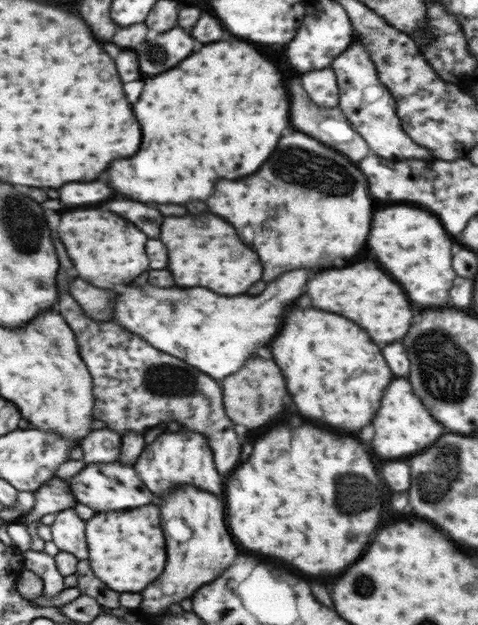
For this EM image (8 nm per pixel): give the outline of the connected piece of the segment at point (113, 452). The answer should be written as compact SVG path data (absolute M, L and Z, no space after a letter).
M93 431L81 443L83 463L111 463L117 461L121 449L121 437L115 431Z

